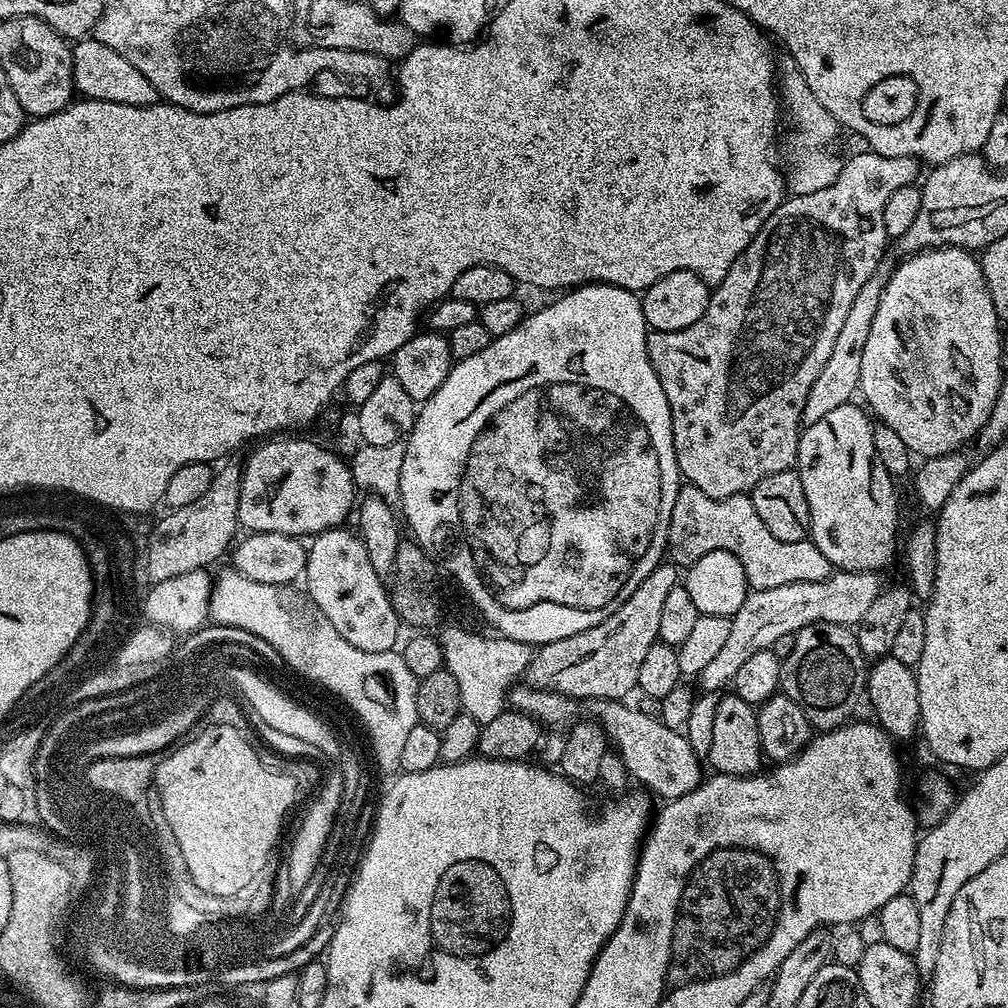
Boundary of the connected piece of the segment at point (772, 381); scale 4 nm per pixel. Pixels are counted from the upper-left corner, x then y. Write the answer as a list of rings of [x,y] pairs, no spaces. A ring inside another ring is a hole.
[[[873,151],[857,156],[849,155],[841,163],[838,178],[834,178],[830,186],[825,186],[823,190],[818,190],[814,194],[789,195],[776,207],[774,214],[766,218],[762,230],[758,230],[750,246],[746,246],[746,250],[736,259],[734,266],[730,266],[726,278],[719,280],[711,289],[706,314],[702,314],[702,318],[698,318],[694,326],[686,326],[686,330],[673,332],[649,331],[648,353],[650,362],[654,366],[654,374],[658,374],[658,382],[662,382],[662,390],[666,390],[666,402],[670,406],[672,437],[680,475],[687,483],[702,490],[702,494],[715,500],[742,496],[751,493],[753,486],[762,482],[762,478],[789,471],[795,465],[802,431],[800,423],[802,406],[806,406],[806,394],[810,394],[810,386],[814,386],[818,374],[822,374],[822,366],[826,366],[826,361],[830,359],[830,350],[834,350],[834,341],[842,331],[842,326],[846,322],[846,313],[854,303],[854,297],[858,294],[858,290],[862,290],[862,286],[866,286],[866,282],[876,273],[877,268],[881,267],[883,260],[880,259],[884,256],[884,247],[890,244],[886,226],[882,226],[882,210],[886,206],[886,201],[894,195],[894,190],[902,190],[902,186],[917,183],[921,175],[920,168],[922,169],[921,161],[914,158],[886,158]]]

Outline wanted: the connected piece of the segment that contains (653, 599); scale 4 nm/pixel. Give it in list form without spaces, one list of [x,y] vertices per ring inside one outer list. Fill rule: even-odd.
[[[662,562],[614,614],[608,615],[597,626],[541,645],[525,670],[525,683],[576,700],[625,699],[626,694],[635,691],[639,667],[650,646],[659,639],[659,615],[662,614],[664,599],[679,580],[679,569],[670,562]]]

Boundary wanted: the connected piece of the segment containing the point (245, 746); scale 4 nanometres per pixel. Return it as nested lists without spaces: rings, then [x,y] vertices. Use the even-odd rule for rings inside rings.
[[[230,725],[208,726],[206,728],[205,732],[198,733],[193,740],[186,741],[187,739],[185,739],[183,742],[177,743],[165,755],[163,762],[156,768],[154,787],[161,798],[161,806],[166,814],[168,828],[178,842],[178,850],[182,850],[182,858],[186,858],[188,873],[194,878],[194,882],[198,882],[198,886],[202,886],[202,890],[206,890],[206,894],[218,894],[219,896],[235,898],[245,890],[252,888],[251,883],[257,876],[257,871],[265,866],[268,860],[273,859],[272,847],[275,846],[276,839],[280,836],[280,827],[283,826],[286,817],[289,815],[284,808],[285,806],[293,807],[291,781],[277,778],[273,772],[263,772],[260,764],[255,764],[254,757],[250,755],[250,740],[245,733],[232,729]]]

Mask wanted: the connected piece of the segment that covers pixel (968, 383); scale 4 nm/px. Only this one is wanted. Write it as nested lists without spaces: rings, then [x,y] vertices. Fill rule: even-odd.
[[[925,248],[923,252],[917,252],[915,254],[909,255],[904,258],[904,261],[895,269],[891,269],[886,286],[882,290],[882,298],[878,302],[878,314],[874,314],[874,326],[870,326],[870,334],[866,337],[866,346],[862,350],[862,374],[860,375],[860,386],[858,389],[859,395],[862,397],[864,395],[863,403],[867,405],[869,409],[874,413],[876,411],[875,419],[881,424],[890,426],[890,430],[894,430],[894,434],[898,434],[898,438],[902,438],[902,442],[906,442],[906,446],[920,458],[927,458],[929,456],[945,456],[951,452],[961,451],[965,446],[963,444],[971,445],[975,441],[976,437],[979,436],[982,426],[986,422],[986,418],[990,418],[990,410],[994,406],[996,401],[996,395],[1000,389],[1000,382],[1002,379],[1002,373],[1000,373],[1000,367],[1002,367],[1002,361],[1000,358],[1000,341],[1002,339],[1002,333],[1000,333],[1000,328],[1002,328],[1002,321],[996,317],[996,311],[994,310],[994,302],[990,298],[988,293],[988,285],[984,282],[984,275],[980,269],[979,259],[969,249],[966,248]]]

